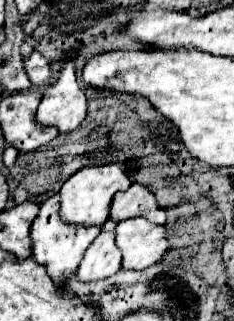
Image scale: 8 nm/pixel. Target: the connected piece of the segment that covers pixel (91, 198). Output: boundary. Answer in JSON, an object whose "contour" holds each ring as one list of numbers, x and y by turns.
{"contour":[[116,164,84,166,74,176,70,176,60,190,60,218,74,224,104,224,110,218,110,204,114,194,120,190,128,190,130,184,130,176,126,176]]}

